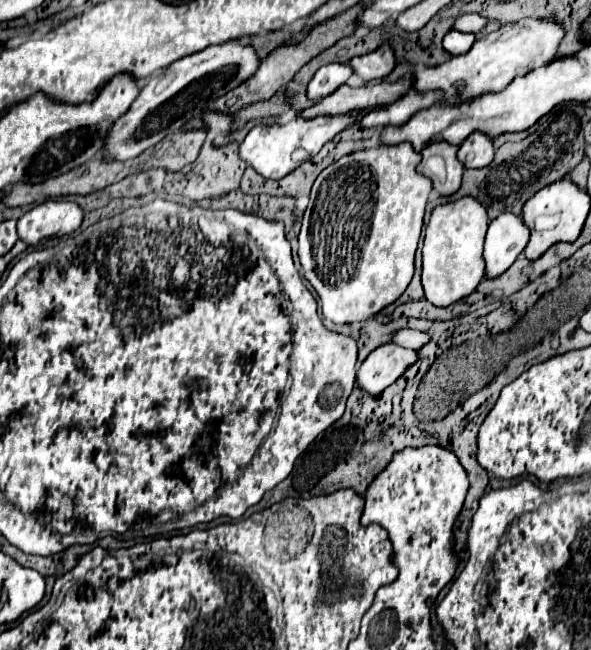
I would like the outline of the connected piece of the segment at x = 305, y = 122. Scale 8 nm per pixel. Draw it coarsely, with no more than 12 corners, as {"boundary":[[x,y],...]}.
{"boundary":[[358,111],[256,125],[240,159],[282,179]]}

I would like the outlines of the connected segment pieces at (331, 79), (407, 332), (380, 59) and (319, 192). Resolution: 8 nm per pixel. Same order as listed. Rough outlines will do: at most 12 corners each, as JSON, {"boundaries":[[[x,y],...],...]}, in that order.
{"boundaries":[[[346,63],[324,65],[308,83],[308,99],[324,99],[346,83]],[[414,329],[394,331],[392,343],[420,349],[430,335]],[[390,45],[352,57],[350,67],[362,81],[384,79],[396,67]],[[408,143],[312,185],[304,277],[334,323],[414,275],[432,181]]]}

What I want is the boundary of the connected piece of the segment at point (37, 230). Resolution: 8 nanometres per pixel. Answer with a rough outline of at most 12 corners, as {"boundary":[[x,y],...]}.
{"boundary":[[44,201],[18,219],[26,245],[74,233],[82,209]]}

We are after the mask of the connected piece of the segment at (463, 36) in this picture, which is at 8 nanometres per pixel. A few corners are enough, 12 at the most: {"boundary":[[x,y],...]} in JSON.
{"boundary":[[448,31],[444,49],[462,55],[476,41],[474,33]]}

